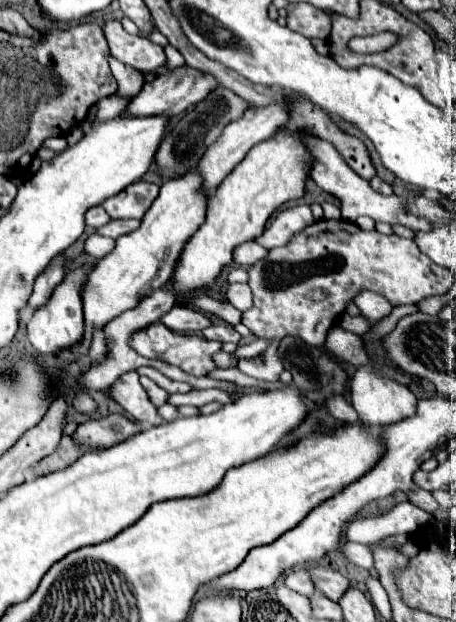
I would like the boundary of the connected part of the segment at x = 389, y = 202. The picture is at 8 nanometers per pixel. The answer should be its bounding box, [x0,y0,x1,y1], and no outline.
[305,136,431,232]

